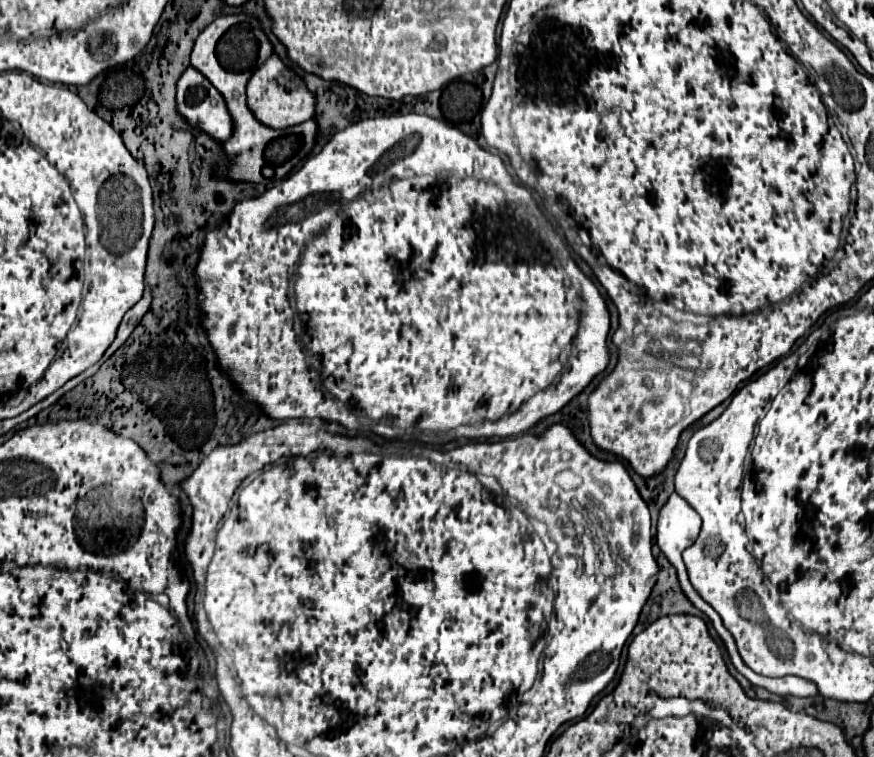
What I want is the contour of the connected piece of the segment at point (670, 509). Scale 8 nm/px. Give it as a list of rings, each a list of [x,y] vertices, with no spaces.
[[[672,493],[658,517],[658,543],[694,543],[700,533],[700,515],[678,495]]]

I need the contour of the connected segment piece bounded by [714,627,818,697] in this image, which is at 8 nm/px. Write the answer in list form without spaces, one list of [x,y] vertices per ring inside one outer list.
[[[714,627],[714,629],[720,635],[720,639],[724,641],[724,647],[728,651],[730,661],[736,667],[736,671],[742,673],[752,685],[764,687],[764,689],[768,689],[770,693],[776,693],[776,695],[794,695],[794,697],[814,697],[814,695],[818,695],[818,691],[814,689],[814,683],[806,683],[804,679],[798,679],[798,677],[792,677],[792,675],[774,679],[774,677],[764,677],[764,675],[754,673],[750,667],[746,667],[746,663],[742,663],[732,635],[728,631],[718,631],[718,627]]]

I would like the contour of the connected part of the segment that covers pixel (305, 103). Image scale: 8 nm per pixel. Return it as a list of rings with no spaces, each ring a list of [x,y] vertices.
[[[272,55],[266,59],[266,63],[262,63],[250,77],[248,85],[246,85],[246,105],[252,111],[252,115],[266,127],[274,127],[274,129],[290,129],[294,125],[300,125],[304,121],[308,121],[314,113],[314,95],[310,95],[310,91],[306,91],[306,87],[302,85],[296,91],[286,91],[284,87],[280,87],[276,83],[276,75],[282,73],[284,63]]]

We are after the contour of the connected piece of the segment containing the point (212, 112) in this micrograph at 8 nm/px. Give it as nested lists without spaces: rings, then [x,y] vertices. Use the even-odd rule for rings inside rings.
[[[188,67],[178,79],[176,111],[186,119],[186,123],[190,123],[192,129],[212,137],[214,141],[226,141],[232,131],[230,113],[226,111],[226,103],[222,103],[222,95],[218,95],[218,91],[214,91],[210,81],[204,75],[200,75],[200,71],[194,71],[194,67]]]

